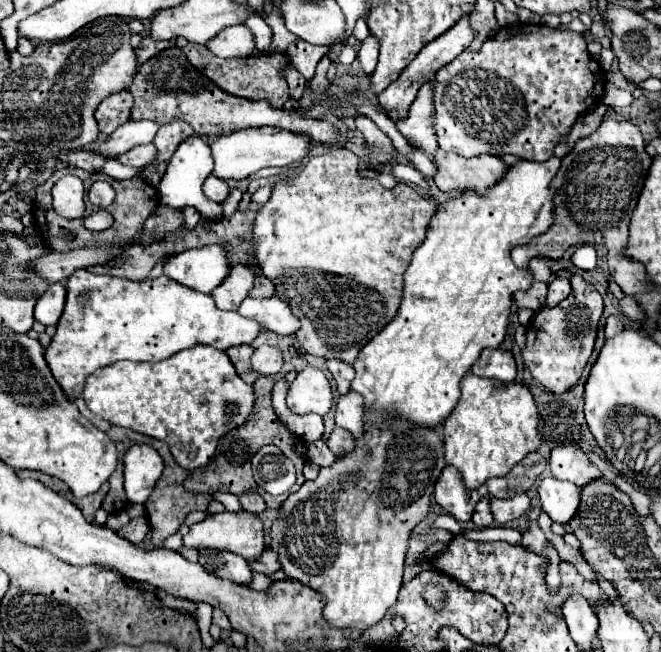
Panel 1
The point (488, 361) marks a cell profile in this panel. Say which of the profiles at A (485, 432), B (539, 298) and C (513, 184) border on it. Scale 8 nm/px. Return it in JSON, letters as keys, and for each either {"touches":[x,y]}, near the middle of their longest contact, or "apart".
{"A":{"touches":[490,378]},"B":"apart","C":{"touches":[477,360]}}

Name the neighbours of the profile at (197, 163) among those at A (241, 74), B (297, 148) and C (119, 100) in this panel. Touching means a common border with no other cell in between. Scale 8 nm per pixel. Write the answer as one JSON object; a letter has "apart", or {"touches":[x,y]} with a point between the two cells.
{"A":"apart","B":{"touches":[212,156]},"C":"apart"}

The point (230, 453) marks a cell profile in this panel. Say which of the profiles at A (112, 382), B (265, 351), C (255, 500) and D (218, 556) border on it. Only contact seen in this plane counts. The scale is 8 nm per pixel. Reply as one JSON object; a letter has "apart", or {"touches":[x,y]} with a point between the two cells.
{"A":{"touches":[229,431]},"B":{"touches":[269,374]},"C":{"touches":[257,493]},"D":"apart"}

